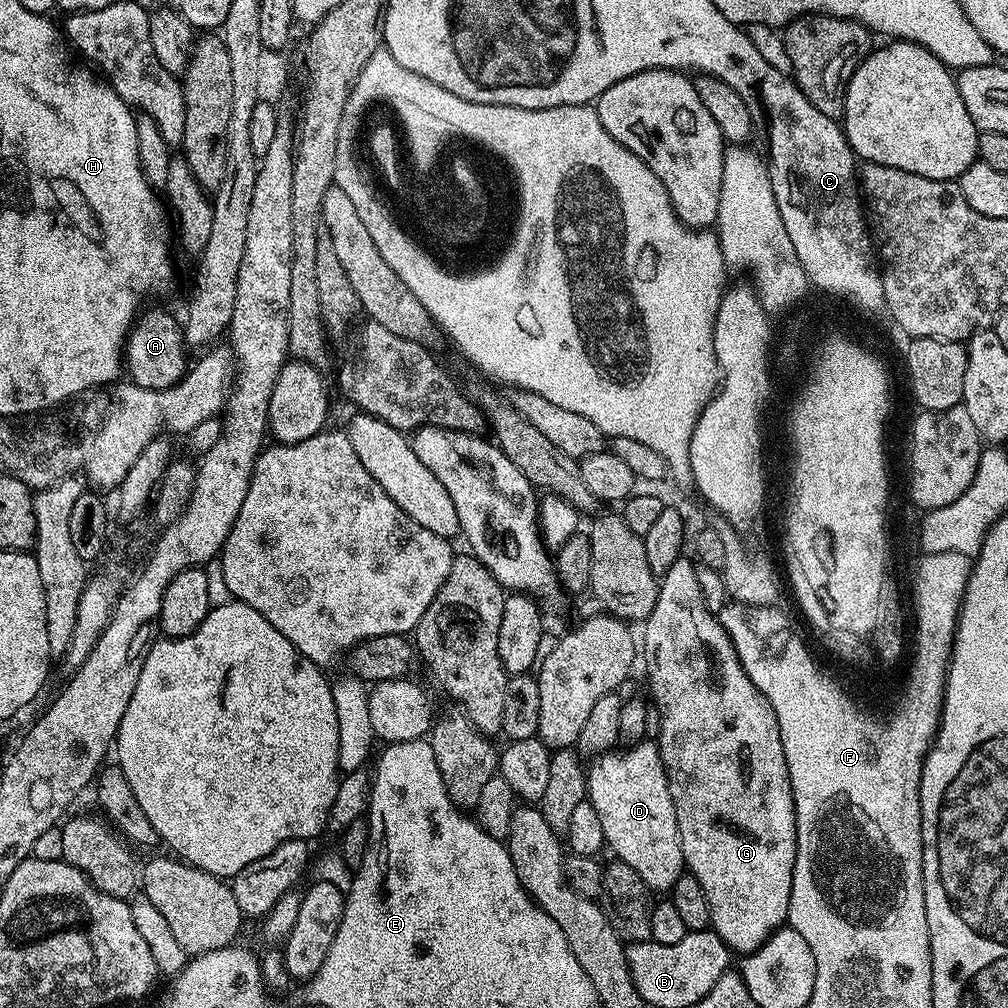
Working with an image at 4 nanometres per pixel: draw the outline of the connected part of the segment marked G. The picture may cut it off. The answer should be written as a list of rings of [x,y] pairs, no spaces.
[[[681,558],[666,570],[666,574],[659,577],[660,589],[658,602],[654,602],[654,610],[650,610],[647,620],[643,621],[644,640],[642,636],[642,664],[648,671],[648,688],[652,691],[651,703],[660,714],[661,724],[658,731],[658,747],[662,766],[666,770],[670,798],[674,802],[678,834],[682,842],[684,867],[694,878],[698,878],[698,886],[702,886],[702,894],[710,906],[711,931],[722,938],[722,942],[733,953],[747,954],[757,952],[771,936],[785,927],[790,910],[790,890],[794,878],[794,862],[796,861],[796,807],[794,794],[790,786],[790,770],[786,766],[786,750],[782,750],[782,734],[778,730],[778,718],[770,706],[770,702],[750,682],[746,670],[740,664],[738,654],[732,645],[732,639],[720,625],[717,613],[712,612],[703,601],[702,588],[699,586],[697,565],[687,558]]]

